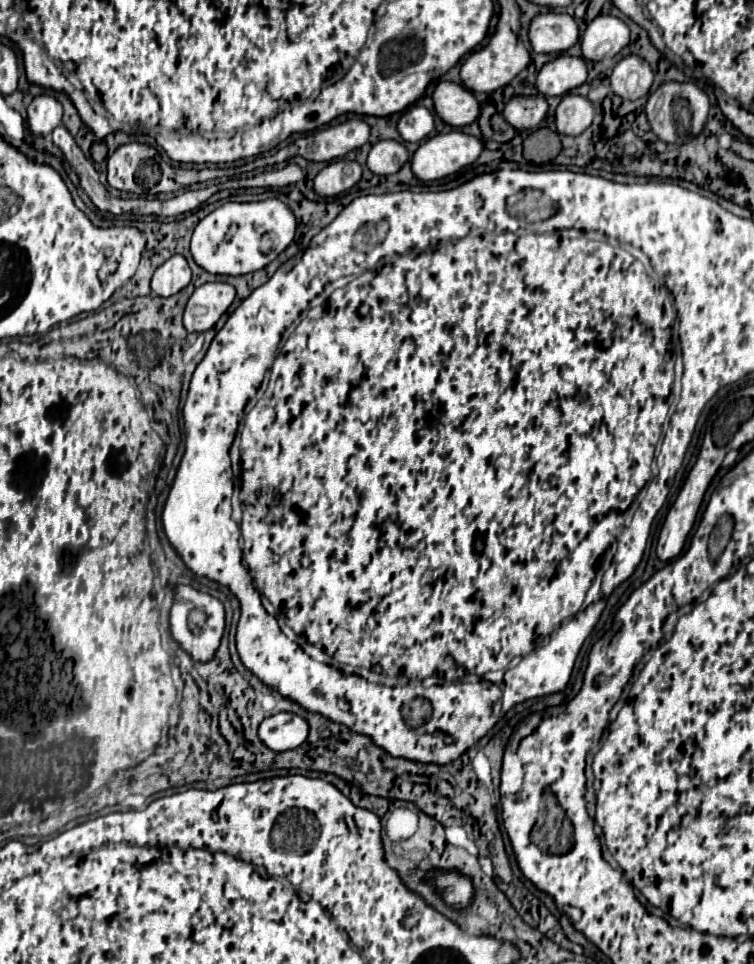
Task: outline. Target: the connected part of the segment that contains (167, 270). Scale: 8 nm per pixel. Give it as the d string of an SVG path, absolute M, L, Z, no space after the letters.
M174 254L170 260L166 260L152 276L152 290L160 296L172 296L178 294L182 288L190 284L192 270L182 254Z

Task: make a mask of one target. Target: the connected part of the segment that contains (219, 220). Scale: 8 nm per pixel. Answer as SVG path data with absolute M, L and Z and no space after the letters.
M280 200L226 202L210 212L193 231L190 252L210 274L246 274L270 264L292 240L296 232L294 212Z

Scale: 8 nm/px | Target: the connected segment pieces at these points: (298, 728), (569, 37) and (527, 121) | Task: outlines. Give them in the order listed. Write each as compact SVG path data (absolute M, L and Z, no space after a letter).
M280 712L268 716L260 724L258 736L272 752L286 752L304 744L308 738L308 730L310 726L302 716L292 712Z
M542 12L530 22L530 44L534 52L564 54L578 42L578 36L576 20L564 12Z
M542 94L538 96L512 96L504 106L504 118L508 124L520 130L538 126L548 110L548 102Z

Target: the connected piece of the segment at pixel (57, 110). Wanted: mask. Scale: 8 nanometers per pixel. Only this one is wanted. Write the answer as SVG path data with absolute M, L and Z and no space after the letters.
M40 94L28 106L28 128L36 136L46 136L62 122L62 104L50 96Z

